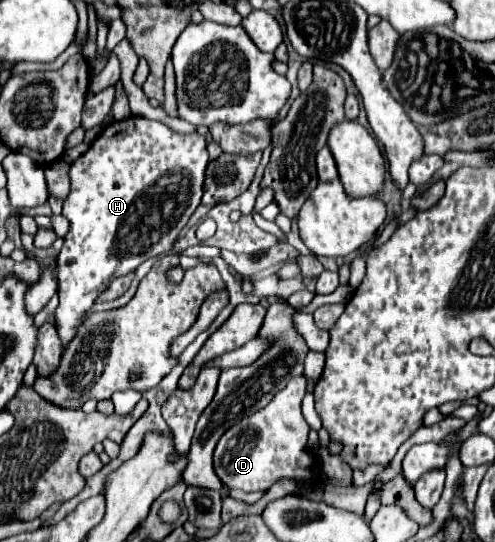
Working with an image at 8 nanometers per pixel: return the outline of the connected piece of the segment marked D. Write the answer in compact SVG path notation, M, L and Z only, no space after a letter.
M297 375L263 409L241 419L239 423L235 423L231 429L225 431L213 455L215 471L225 485L229 485L231 489L241 489L251 493L251 491L269 489L281 477L289 477L297 481L307 479L317 483L319 479L317 463L313 455L305 451L307 433L309 433L309 425L301 413L301 399L305 391L307 391L307 381L303 375Z

